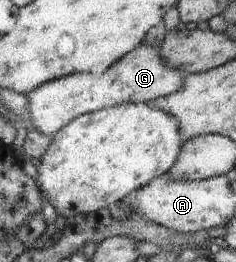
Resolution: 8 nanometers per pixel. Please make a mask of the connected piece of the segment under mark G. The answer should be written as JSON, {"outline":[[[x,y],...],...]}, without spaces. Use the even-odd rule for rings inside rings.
{"outline":[[[141,43],[100,75],[75,73],[45,82],[25,94],[33,130],[52,137],[75,117],[120,104],[147,103],[181,90],[184,73],[161,64],[158,47]]]}

